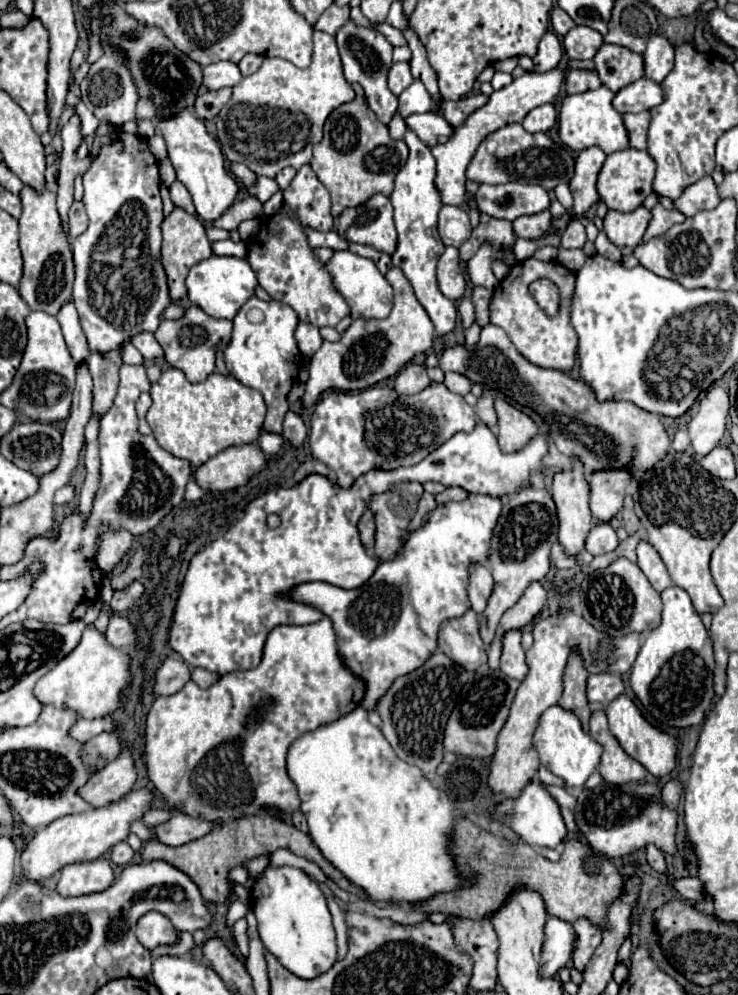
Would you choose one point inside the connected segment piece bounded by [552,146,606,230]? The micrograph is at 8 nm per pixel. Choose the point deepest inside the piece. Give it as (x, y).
(589, 161)

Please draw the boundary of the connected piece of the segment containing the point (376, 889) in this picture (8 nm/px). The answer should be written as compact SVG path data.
M358 706L354 712L330 722L330 724L324 724L312 732L306 732L302 734L300 738L296 738L288 750L288 774L290 778L296 782L298 786L298 794L300 794L300 800L302 800L302 814L306 816L306 822L308 822L308 830L310 830L310 838L312 842L318 846L318 850L324 854L324 858L342 872L342 876L352 882L354 886L360 886L368 900L372 902L382 902L382 904L418 904L418 902L424 902L424 900L430 900L438 894L444 894L444 892L454 892L458 890L462 884L464 884L464 876L458 872L458 866L454 862L454 856L452 856L452 850L450 850L450 842L452 842L452 828L454 828L454 822L464 816L462 812L456 812L456 808L452 806L452 802L448 800L448 794L444 790L438 790L424 774L420 768L416 766L410 766L406 764L404 760L400 760L396 756L396 752L392 750L392 746L388 744L388 740L384 738L384 734L380 732L380 728L372 726L370 720L368 720L368 712L366 708Z

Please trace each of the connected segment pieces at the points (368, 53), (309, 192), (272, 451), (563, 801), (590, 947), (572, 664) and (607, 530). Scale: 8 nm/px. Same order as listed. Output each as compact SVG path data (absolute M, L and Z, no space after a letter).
M348 20L342 26L342 30L336 34L336 40L338 40L342 66L344 66L344 78L348 82L358 82L364 88L368 106L374 110L378 120L384 126L388 126L398 110L398 98L388 90L388 84L386 84L386 76L388 76L388 70L392 66L394 46L380 32L356 26L356 24L352 24L352 20Z
M304 164L288 190L284 190L284 204L304 226L320 232L332 230L334 226L334 218L330 214L330 194L310 164Z
M260 432L260 440L258 440L258 446L264 450L266 456L272 456L272 458L278 458L282 452L284 452L284 440L280 434L268 434L268 432Z
M544 786L544 788L550 792L550 796L560 806L560 812L562 812L562 818L564 818L564 824L566 824L568 832L574 834L576 832L576 824L572 822L572 810L576 806L576 798L572 794L568 794L562 786Z
M580 918L574 922L574 930L578 934L578 940L576 940L576 954L572 960L574 960L574 968L584 972L594 950L602 942L602 928L596 924L590 924L590 920L586 918Z
M572 654L572 658L566 664L564 692L560 698L560 706L564 710L574 712L580 718L584 732L588 732L588 720L590 720L590 708L586 700L586 678L588 678L588 672L582 666L580 654Z
M608 524L604 526L594 526L586 538L586 550L594 556L598 554L606 554L606 552L612 552L616 546L618 546L618 536L616 536L616 530Z

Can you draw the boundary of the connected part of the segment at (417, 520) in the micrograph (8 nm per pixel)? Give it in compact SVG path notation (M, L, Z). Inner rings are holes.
M424 492L424 494L422 494L422 498L420 498L420 504L418 504L418 510L416 510L414 518L412 518L412 520L410 520L410 524L408 524L408 532L410 532L410 530L416 530L416 528L424 522L426 514L428 514L434 506L436 506L436 502L434 502L432 494Z

